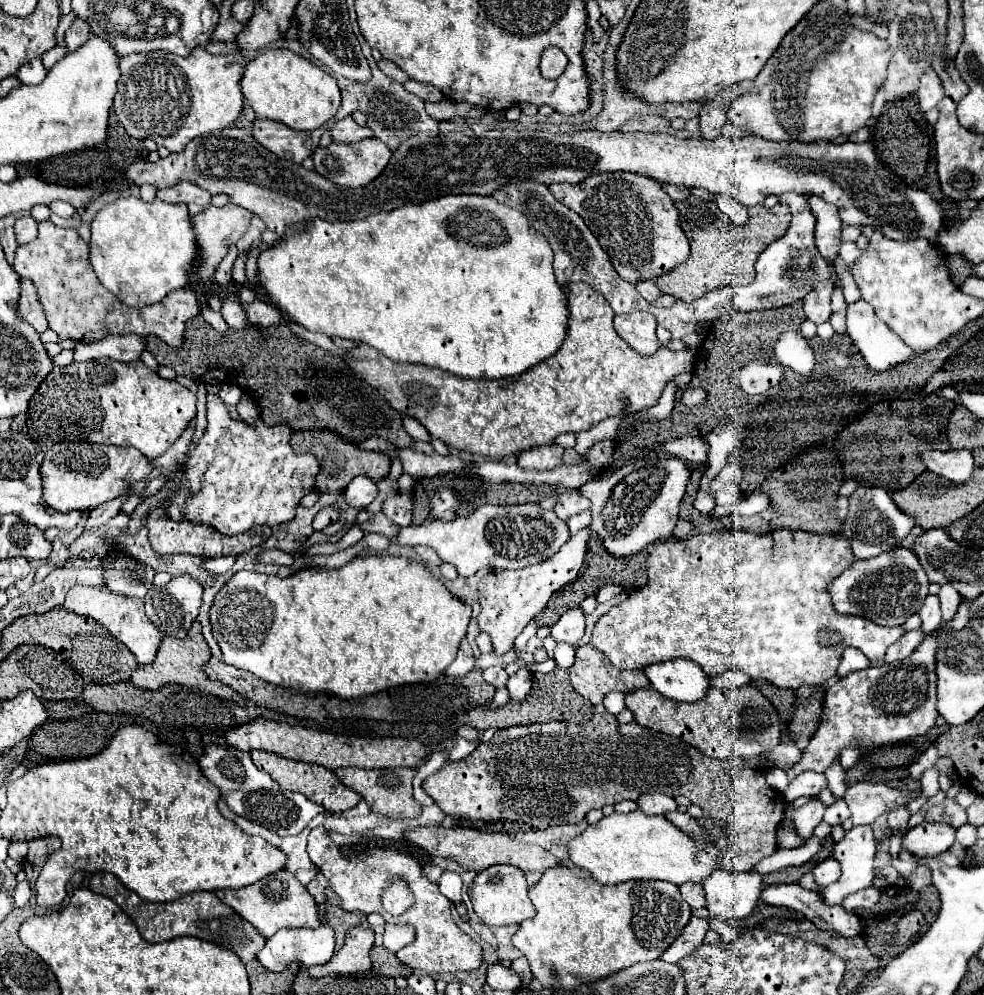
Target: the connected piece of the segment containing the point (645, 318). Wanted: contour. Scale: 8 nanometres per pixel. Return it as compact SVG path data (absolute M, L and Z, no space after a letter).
M634 311L628 315L614 317L616 333L638 353L656 353L656 319L650 313Z

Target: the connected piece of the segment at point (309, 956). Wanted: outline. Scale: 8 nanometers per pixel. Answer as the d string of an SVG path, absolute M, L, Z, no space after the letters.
M326 925L318 929L282 929L274 937L266 941L266 945L258 951L256 959L268 969L268 971L282 971L288 963L300 963L304 967L324 965L334 955L334 931Z

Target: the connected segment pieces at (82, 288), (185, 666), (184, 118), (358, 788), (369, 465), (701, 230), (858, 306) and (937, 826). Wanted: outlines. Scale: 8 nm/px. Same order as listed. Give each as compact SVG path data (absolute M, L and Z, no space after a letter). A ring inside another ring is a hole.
M50 221L38 225L38 237L32 243L18 247L14 271L34 283L46 311L48 327L58 333L60 341L74 339L80 343L92 343L108 335L138 333L156 335L168 341L168 345L180 347L186 321L196 317L200 309L196 293L188 287L182 287L182 291L172 291L166 299L150 307L134 309L124 305L96 279L88 263L88 245L80 239L78 231L56 227Z
M186 635L186 639L162 637L162 643L158 645L156 661L152 665L138 665L134 669L132 683L136 687L144 687L144 689L158 689L162 685L177 684L188 687L188 689L206 691L208 687L214 687L214 681L208 679L206 673L202 671L202 667L208 659L210 659L210 649L206 643L194 643L194 639L190 639L188 635ZM208 681L212 681L212 685Z
M198 47L190 53L190 57L178 55L162 55L156 51L154 57L146 53L132 53L120 59L120 79L118 91L114 95L114 113L126 133L134 139L154 139L158 145L168 151L182 151L194 137L204 133L218 131L222 127L230 127L238 113L244 107L240 93L240 77L244 71L244 57L236 55L210 55L204 47Z
M346 767L346 769L336 769L334 771L336 777L340 779L342 785L354 789L358 795L362 795L362 799L368 803L368 807L374 813L380 813L384 817L400 817L400 819L414 819L422 813L422 807L416 803L416 799L412 797L412 779L414 779L414 769L374 769L374 771L366 771L366 769L354 769L354 767Z
M294 431L292 439L290 439L290 445L292 445L294 451L312 453L318 459L320 471L316 475L316 487L318 487L320 493L342 493L346 489L346 485L358 475L380 481L390 471L390 459L384 453L362 451L354 443L348 443L348 441L340 439L332 431Z
M700 197L676 201L676 207L680 211L680 227L690 241L690 257L686 263L660 275L656 285L662 293L686 303L724 285L748 285L754 279L754 263L758 255L772 241L780 239L790 223L790 211L786 205L776 205L774 209L766 211L762 211L762 205L750 207L750 219L744 227L736 227L732 219L728 219L728 215L716 207L716 203L702 201Z
M862 299L848 305L848 335L854 341L854 345L858 347L858 351L862 353L862 357L866 359L868 367L876 369L876 371L886 371L914 355L914 351L884 321L880 321L876 317L874 309Z
M920 823L907 831L902 846L914 855L938 855L954 843L954 829L944 823Z

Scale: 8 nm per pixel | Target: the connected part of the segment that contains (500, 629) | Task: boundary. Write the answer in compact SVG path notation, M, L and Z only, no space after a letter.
M584 529L578 535L570 537L570 541L556 555L552 555L550 559L546 559L538 565L530 565L530 567L516 569L516 571L494 569L480 579L478 601L480 601L482 609L480 609L480 615L478 615L478 629L490 635L494 655L508 653L514 645L514 639L546 607L550 597L560 587L572 583L578 577L578 571L584 563L588 537L590 537L590 529Z

